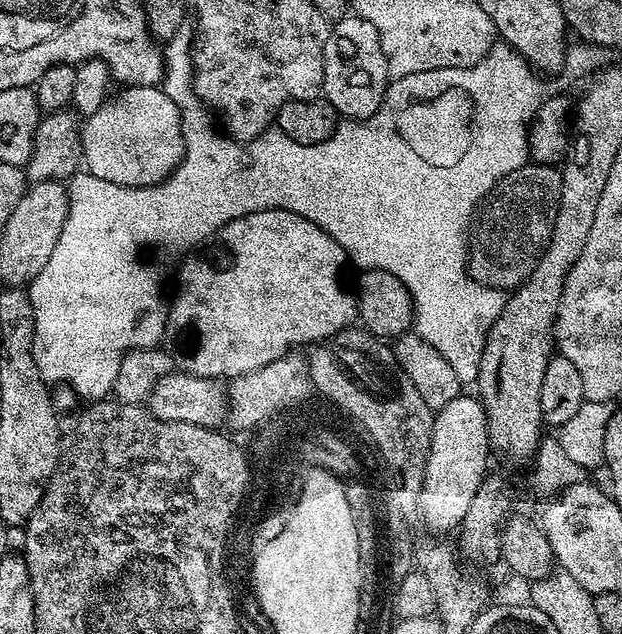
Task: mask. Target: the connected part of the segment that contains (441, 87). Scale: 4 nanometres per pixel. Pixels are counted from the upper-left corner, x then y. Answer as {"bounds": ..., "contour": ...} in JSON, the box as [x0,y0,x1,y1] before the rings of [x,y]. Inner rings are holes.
{"bounds":[29,25,545,400],"contour":[[[183,25],[177,32],[177,36],[173,36],[165,44],[163,50],[163,80],[161,88],[169,96],[169,100],[173,100],[173,104],[179,106],[179,115],[183,118],[183,159],[179,161],[178,168],[173,171],[163,182],[159,182],[155,186],[118,186],[113,184],[109,180],[101,180],[101,176],[93,176],[86,172],[79,172],[74,175],[66,183],[67,195],[69,196],[69,212],[65,216],[65,228],[61,228],[61,237],[57,239],[57,248],[53,248],[53,256],[49,256],[49,264],[45,264],[45,268],[41,268],[41,272],[29,283],[29,293],[31,296],[31,303],[33,304],[33,316],[37,323],[37,329],[33,336],[33,356],[35,357],[35,363],[39,371],[43,373],[44,379],[51,384],[62,384],[71,387],[75,391],[76,395],[80,399],[87,398],[86,400],[103,400],[108,397],[114,391],[115,381],[117,380],[117,372],[119,371],[119,365],[121,360],[125,357],[130,350],[150,350],[160,345],[159,341],[164,341],[167,332],[167,311],[169,309],[168,303],[163,302],[163,285],[167,282],[167,277],[176,273],[177,267],[192,253],[191,250],[194,246],[202,244],[206,238],[214,239],[218,235],[219,231],[223,229],[225,224],[229,224],[233,220],[237,220],[241,216],[249,216],[253,212],[261,212],[262,210],[288,210],[289,212],[297,212],[297,216],[305,216],[313,224],[317,224],[317,228],[321,228],[325,232],[329,232],[329,236],[333,236],[333,240],[337,240],[337,244],[341,244],[341,248],[347,253],[348,259],[352,263],[355,262],[359,265],[360,271],[364,270],[384,270],[389,272],[393,276],[397,276],[397,280],[401,280],[401,284],[405,284],[405,288],[409,292],[409,296],[415,302],[415,321],[413,323],[414,333],[420,334],[429,344],[433,344],[433,348],[437,348],[437,352],[441,352],[441,356],[445,356],[445,360],[449,360],[449,368],[453,368],[453,372],[457,372],[460,383],[467,384],[467,382],[474,383],[479,377],[479,365],[481,364],[481,352],[483,351],[483,342],[487,339],[487,333],[493,328],[493,324],[501,316],[501,312],[505,308],[505,304],[508,300],[508,295],[504,291],[498,290],[497,288],[489,288],[485,284],[481,284],[477,280],[473,280],[469,276],[469,227],[473,221],[473,215],[476,213],[477,207],[484,201],[483,198],[492,193],[498,187],[499,183],[506,180],[509,176],[509,172],[517,172],[517,168],[528,165],[529,162],[529,151],[527,149],[527,128],[530,126],[533,116],[537,112],[537,108],[541,108],[545,97],[545,91],[543,91],[544,79],[540,77],[538,73],[524,60],[522,56],[515,51],[511,46],[508,46],[506,42],[499,40],[496,41],[495,45],[489,48],[489,52],[483,57],[480,62],[473,64],[469,68],[462,70],[461,68],[437,68],[436,70],[430,70],[429,72],[413,72],[409,76],[401,76],[400,78],[394,79],[388,85],[387,91],[383,94],[383,102],[377,108],[377,112],[371,118],[365,118],[362,120],[343,120],[340,121],[339,125],[335,127],[335,131],[327,137],[323,142],[317,144],[297,144],[293,140],[289,140],[289,136],[278,132],[264,132],[259,137],[253,139],[251,142],[237,142],[234,138],[228,136],[220,127],[217,125],[217,118],[214,113],[208,107],[204,106],[202,100],[197,96],[195,91],[195,85],[193,84],[193,72],[195,67],[191,64],[191,51],[193,49],[193,30],[190,25]]]}

